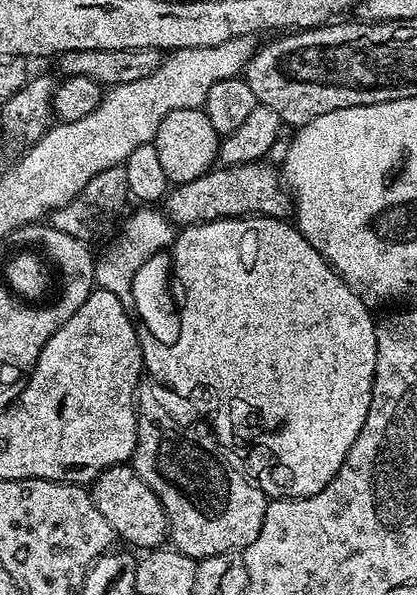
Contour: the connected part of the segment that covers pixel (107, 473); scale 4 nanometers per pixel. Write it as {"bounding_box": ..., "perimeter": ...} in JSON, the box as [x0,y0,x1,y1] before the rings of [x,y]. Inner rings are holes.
{"bounding_box":[89,465,169,551],"perimeter":[[[130,465],[107,467],[90,484],[89,494],[93,505],[101,509],[101,517],[113,525],[116,536],[125,539],[132,548],[141,547],[143,551],[160,548],[167,539],[169,528],[167,514],[153,489],[141,481],[141,477]],[[163,542],[163,543],[162,543]],[[135,546],[135,547],[134,547]]]}

